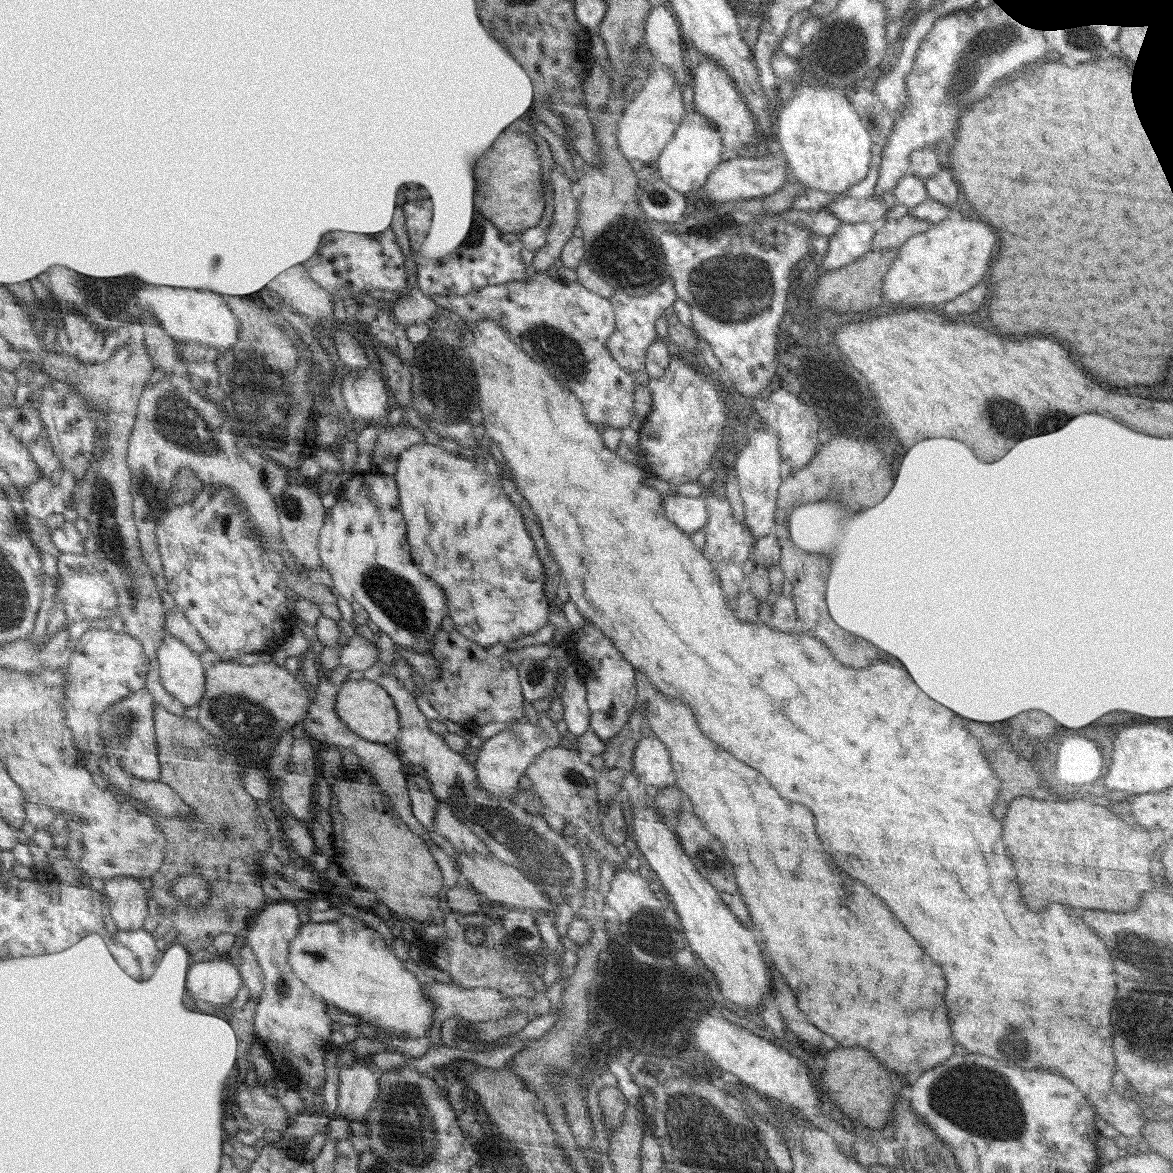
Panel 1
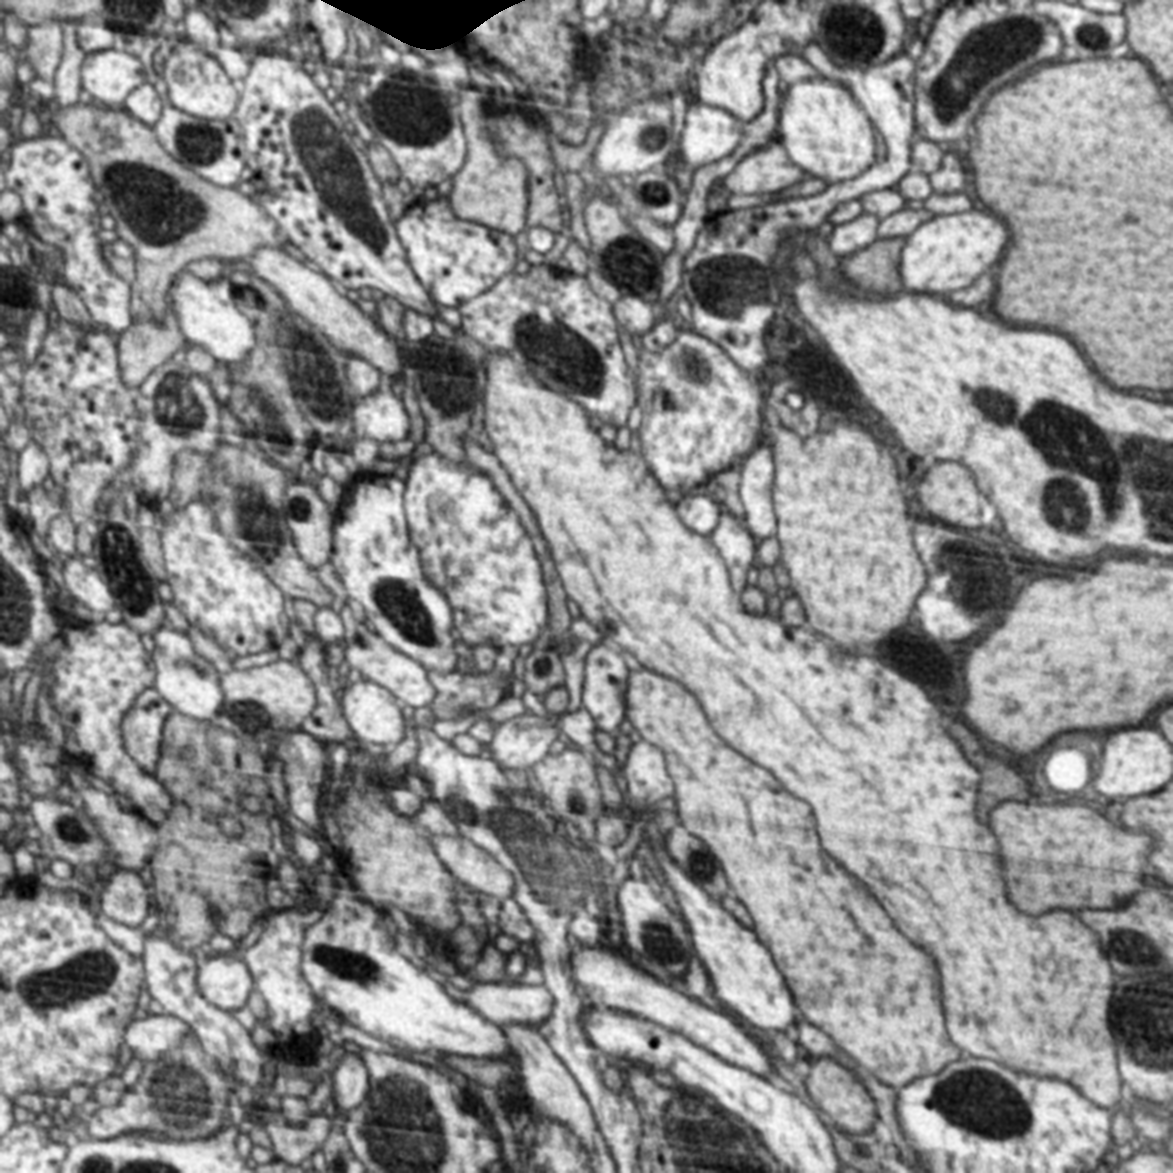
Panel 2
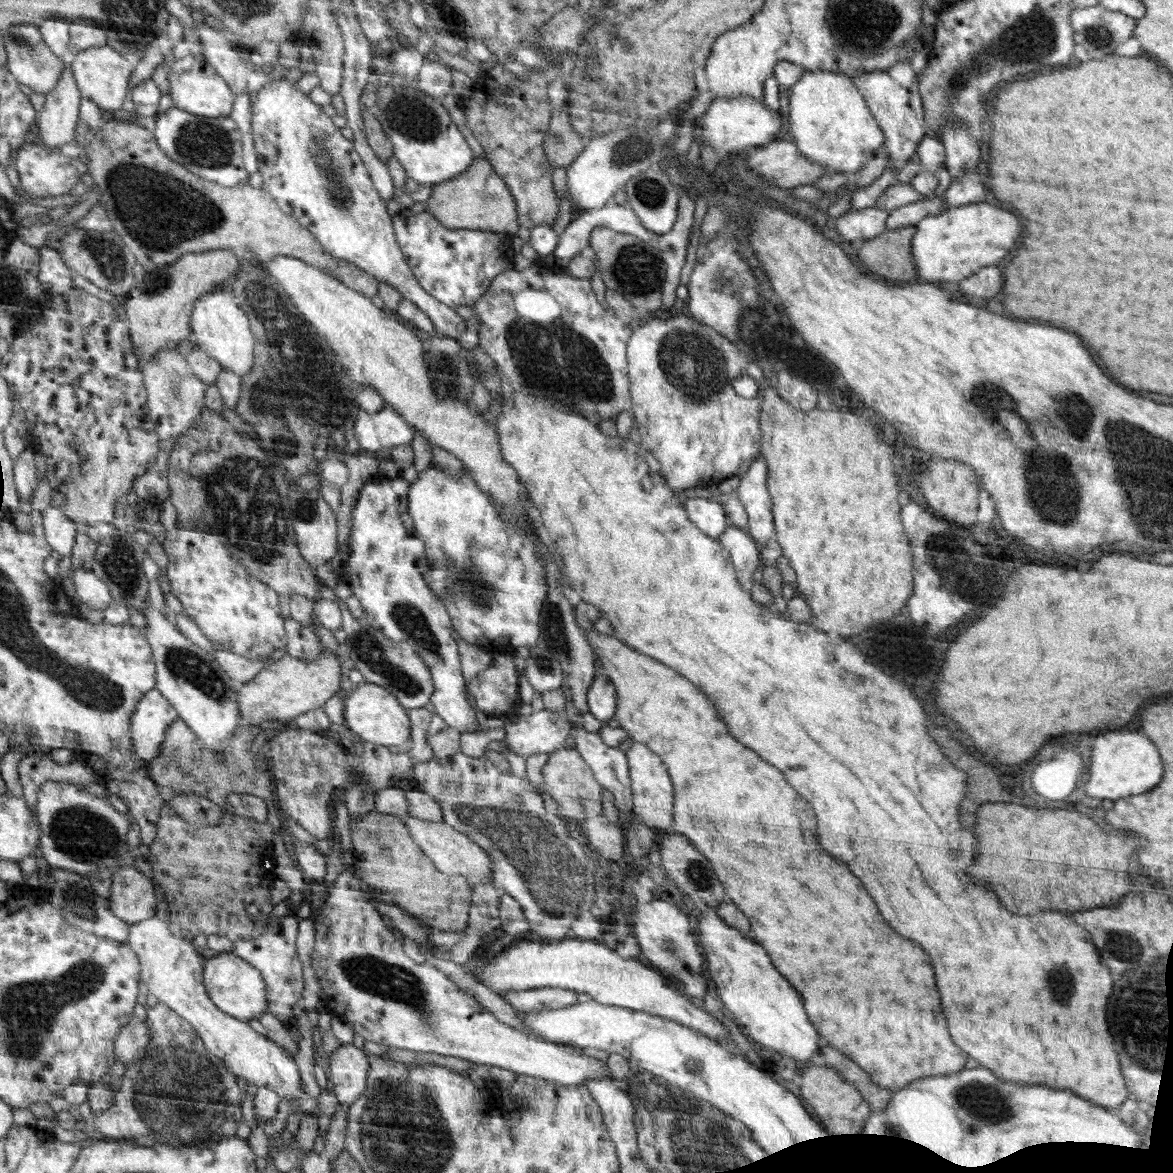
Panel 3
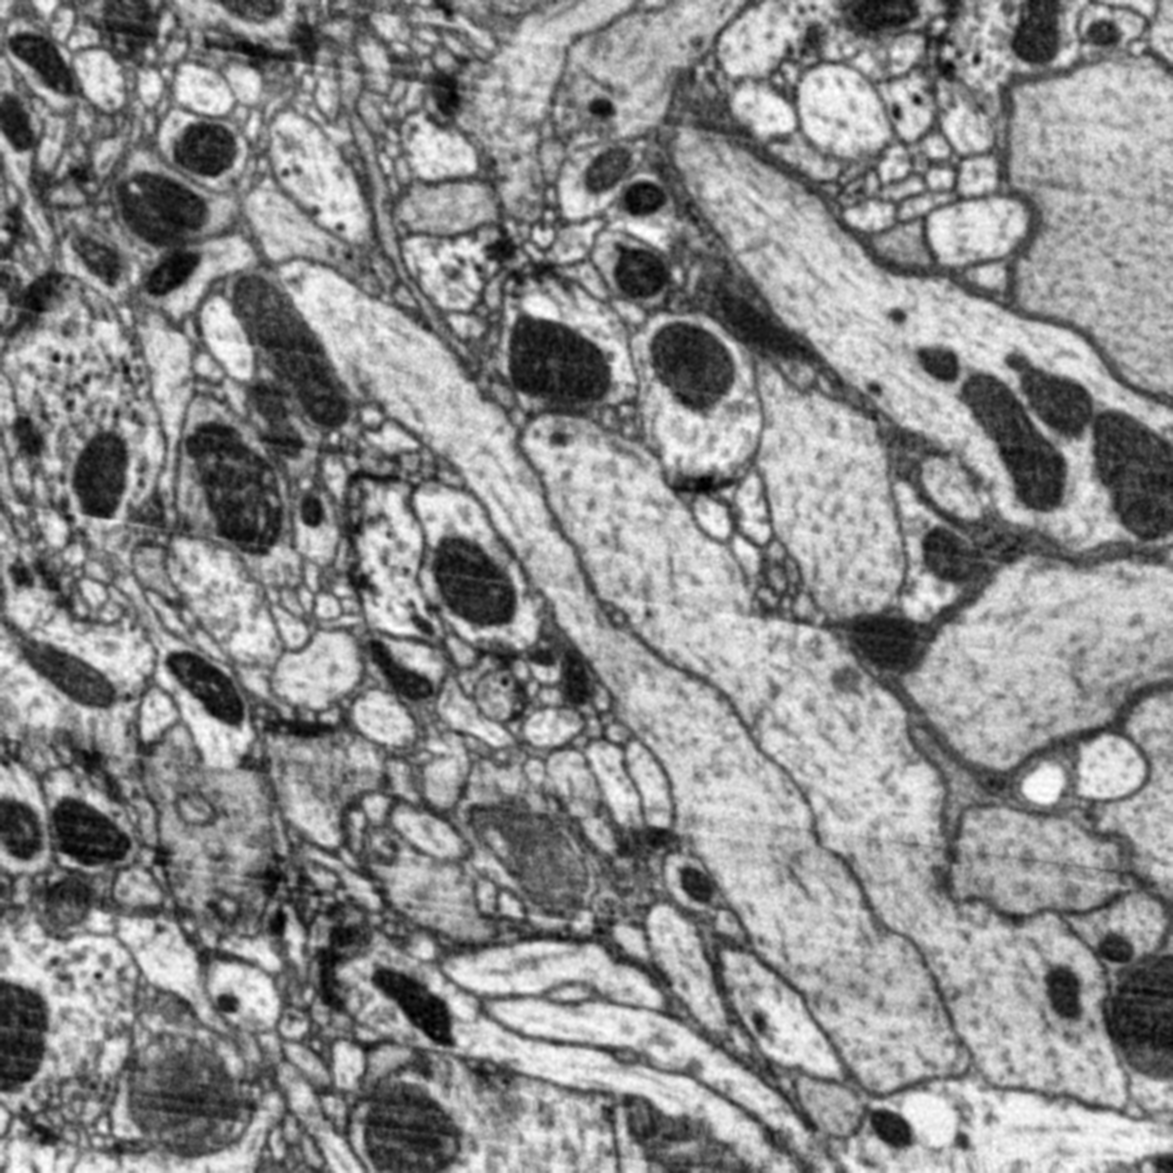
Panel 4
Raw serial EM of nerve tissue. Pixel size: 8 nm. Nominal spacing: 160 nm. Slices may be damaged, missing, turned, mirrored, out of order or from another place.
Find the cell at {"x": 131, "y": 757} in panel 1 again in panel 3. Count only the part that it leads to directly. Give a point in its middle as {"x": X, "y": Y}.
{"x": 149, "y": 727}

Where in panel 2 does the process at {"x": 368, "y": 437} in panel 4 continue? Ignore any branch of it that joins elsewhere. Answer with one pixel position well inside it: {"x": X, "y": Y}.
{"x": 381, "y": 416}

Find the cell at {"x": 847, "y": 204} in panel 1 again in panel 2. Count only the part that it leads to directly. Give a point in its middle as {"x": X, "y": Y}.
{"x": 883, "y": 203}

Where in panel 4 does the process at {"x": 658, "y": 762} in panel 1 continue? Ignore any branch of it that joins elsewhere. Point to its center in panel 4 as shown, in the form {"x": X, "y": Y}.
{"x": 657, "y": 805}

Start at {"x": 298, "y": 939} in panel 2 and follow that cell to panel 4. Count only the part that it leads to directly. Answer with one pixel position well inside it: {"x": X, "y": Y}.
{"x": 263, "y": 952}

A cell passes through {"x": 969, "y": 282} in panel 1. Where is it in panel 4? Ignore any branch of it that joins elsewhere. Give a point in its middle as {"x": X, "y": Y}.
{"x": 971, "y": 231}

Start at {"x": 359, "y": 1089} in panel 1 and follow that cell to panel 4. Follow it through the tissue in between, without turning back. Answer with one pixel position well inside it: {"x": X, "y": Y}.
{"x": 348, "y": 1060}

